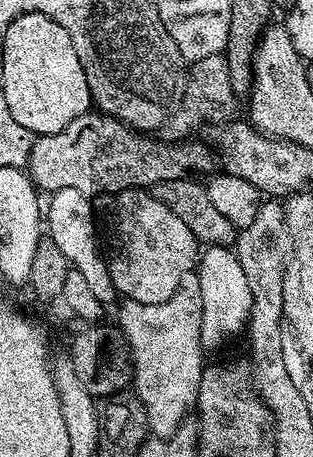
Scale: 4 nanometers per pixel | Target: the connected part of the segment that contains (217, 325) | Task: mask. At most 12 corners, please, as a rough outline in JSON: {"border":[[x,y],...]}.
{"border":[[209,245],[196,273],[201,344],[245,329],[251,287],[237,253]]}

